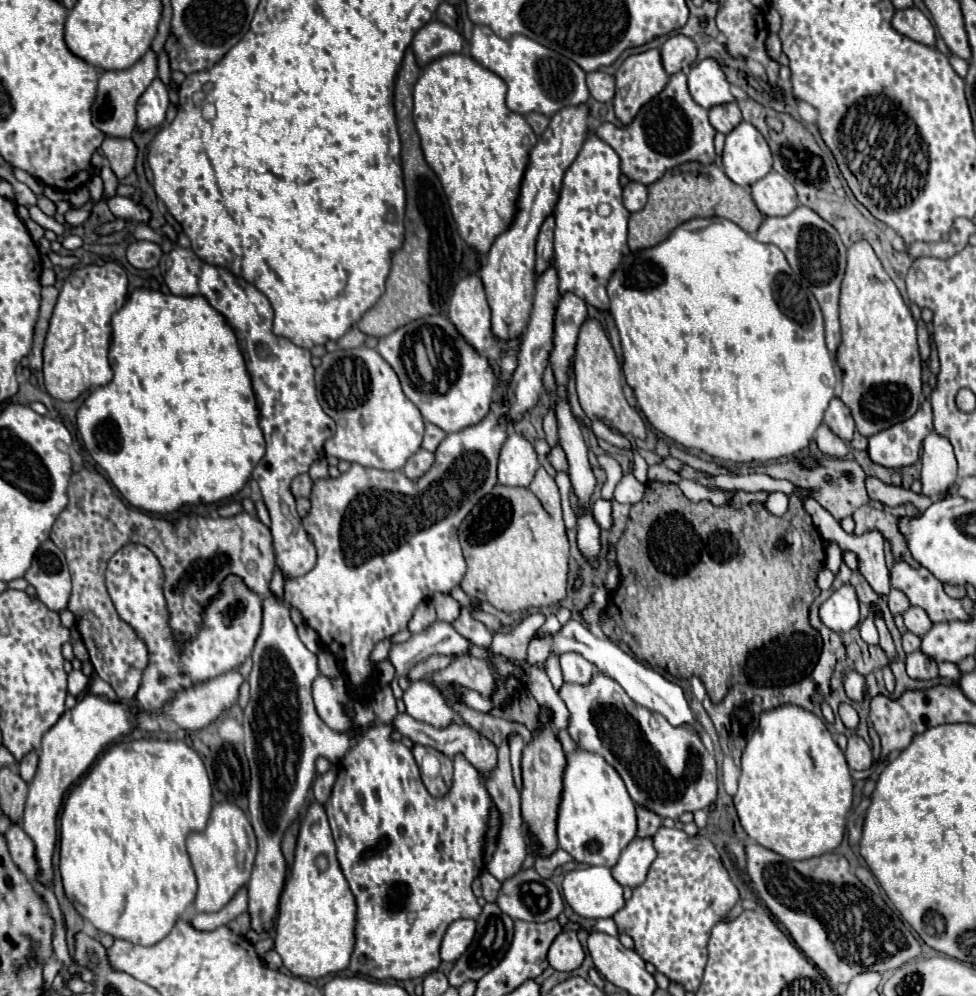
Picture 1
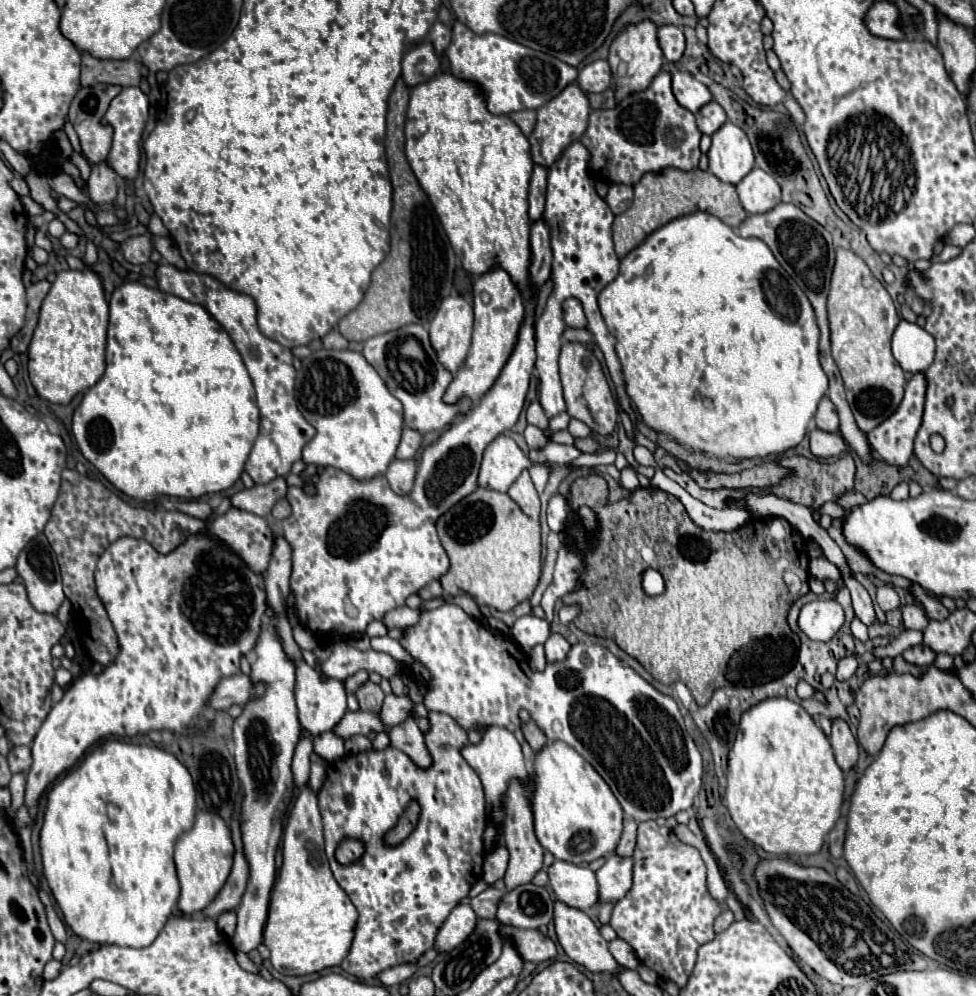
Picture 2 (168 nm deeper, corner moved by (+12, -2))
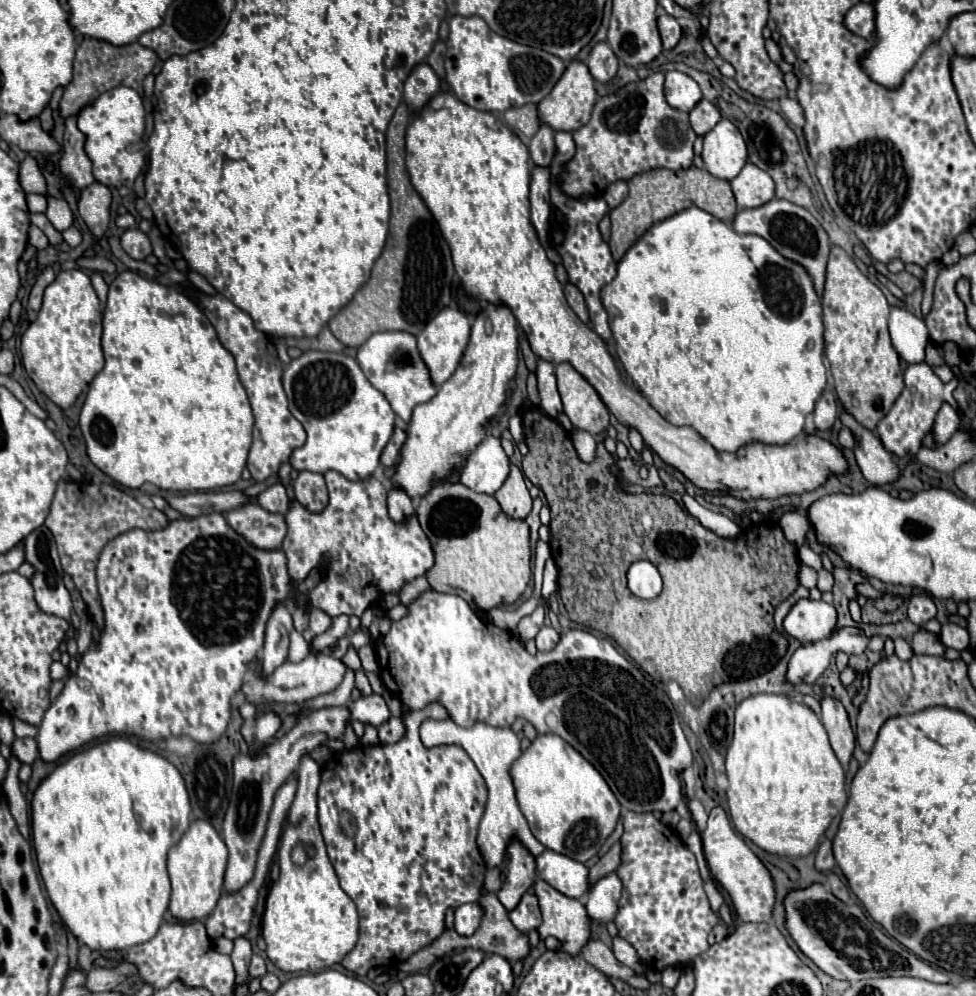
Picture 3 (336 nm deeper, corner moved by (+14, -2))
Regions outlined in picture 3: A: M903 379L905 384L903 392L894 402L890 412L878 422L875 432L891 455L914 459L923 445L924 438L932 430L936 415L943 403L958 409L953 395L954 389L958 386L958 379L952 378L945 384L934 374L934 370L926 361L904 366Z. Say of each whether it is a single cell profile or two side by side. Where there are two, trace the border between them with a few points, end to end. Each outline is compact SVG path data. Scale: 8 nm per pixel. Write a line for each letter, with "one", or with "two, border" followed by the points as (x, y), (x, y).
A: one

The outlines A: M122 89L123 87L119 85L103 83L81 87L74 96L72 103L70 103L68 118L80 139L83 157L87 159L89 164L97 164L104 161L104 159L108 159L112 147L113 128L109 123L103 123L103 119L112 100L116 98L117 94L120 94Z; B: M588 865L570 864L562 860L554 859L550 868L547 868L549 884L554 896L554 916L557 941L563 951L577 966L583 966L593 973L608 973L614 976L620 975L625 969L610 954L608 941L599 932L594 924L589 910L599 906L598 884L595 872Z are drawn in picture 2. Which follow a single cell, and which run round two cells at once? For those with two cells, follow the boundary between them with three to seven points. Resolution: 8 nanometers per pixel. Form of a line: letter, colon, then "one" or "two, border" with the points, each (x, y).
A: one
B: two, border (555, 900), (562, 901), (567, 905), (587, 912)

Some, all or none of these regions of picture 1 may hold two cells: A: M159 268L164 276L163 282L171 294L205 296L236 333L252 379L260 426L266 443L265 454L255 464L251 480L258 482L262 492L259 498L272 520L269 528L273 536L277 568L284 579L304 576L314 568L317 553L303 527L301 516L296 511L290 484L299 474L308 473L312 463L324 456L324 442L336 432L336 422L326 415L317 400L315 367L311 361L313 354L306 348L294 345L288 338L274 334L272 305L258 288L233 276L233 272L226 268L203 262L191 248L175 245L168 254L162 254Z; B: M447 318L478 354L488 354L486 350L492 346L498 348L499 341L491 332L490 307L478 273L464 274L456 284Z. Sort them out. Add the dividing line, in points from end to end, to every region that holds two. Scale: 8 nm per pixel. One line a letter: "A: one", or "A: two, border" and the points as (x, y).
A: one
B: one

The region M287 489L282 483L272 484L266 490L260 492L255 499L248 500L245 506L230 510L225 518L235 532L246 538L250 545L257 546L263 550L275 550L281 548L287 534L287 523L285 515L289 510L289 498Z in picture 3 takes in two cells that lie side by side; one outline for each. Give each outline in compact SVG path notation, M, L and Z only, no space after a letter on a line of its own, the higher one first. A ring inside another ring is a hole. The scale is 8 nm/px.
M276 483L268 486L266 490L260 492L253 500L257 502L263 510L286 515L290 505L286 492L287 489L282 483Z
M253 499L225 515L230 527L250 545L263 550L281 548L287 534L285 515L263 510Z

